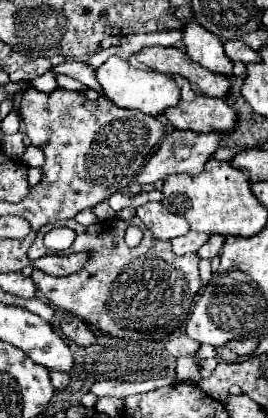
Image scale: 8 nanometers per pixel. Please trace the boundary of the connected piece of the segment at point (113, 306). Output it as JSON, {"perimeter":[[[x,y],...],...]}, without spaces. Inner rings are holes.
{"perimeter":[[[136,217],[132,221],[108,219],[88,227],[78,225],[74,219],[70,219],[40,229],[34,245],[28,251],[30,261],[46,255],[42,239],[50,229],[60,225],[76,231],[76,239],[70,247],[72,253],[78,251],[92,251],[96,255],[100,253],[100,267],[84,267],[80,273],[68,277],[50,277],[40,269],[34,269],[32,281],[36,289],[48,299],[50,305],[74,313],[76,317],[84,319],[90,327],[122,343],[160,341],[186,323],[194,295],[202,287],[202,279],[198,273],[200,257],[196,253],[184,257],[174,255],[170,243],[154,239],[146,227],[140,227],[144,233],[140,245],[128,247],[124,243],[124,231],[128,225],[136,225]]]}

